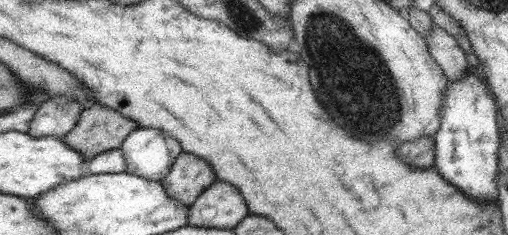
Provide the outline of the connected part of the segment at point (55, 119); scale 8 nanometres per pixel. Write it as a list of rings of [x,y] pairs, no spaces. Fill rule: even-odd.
[[[50,97],[37,103],[37,111],[30,120],[27,134],[34,138],[65,136],[78,122],[84,106],[71,101],[70,97]]]

